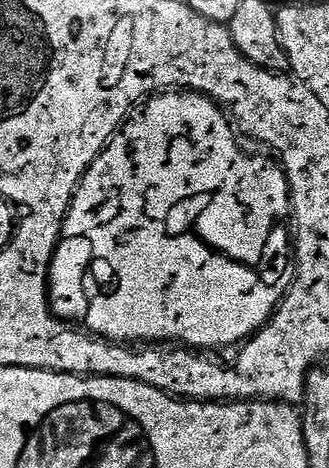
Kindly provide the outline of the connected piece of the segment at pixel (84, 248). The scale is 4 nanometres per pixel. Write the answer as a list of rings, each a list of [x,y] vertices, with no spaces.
[[[161,92],[150,97],[140,110],[141,115],[132,119],[133,126],[126,125],[123,132],[109,139],[108,146],[89,165],[89,171],[81,177],[77,191],[73,193],[73,202],[69,205],[69,214],[61,230],[62,239],[57,243],[53,263],[49,265],[49,305],[58,318],[86,318],[90,331],[101,330],[102,339],[116,340],[122,344],[176,340],[189,348],[236,347],[256,334],[272,318],[273,311],[281,305],[293,280],[291,230],[284,226],[285,218],[287,222],[291,214],[289,180],[276,161],[273,163],[265,158],[252,158],[237,147],[230,119],[212,98],[196,92]]]

